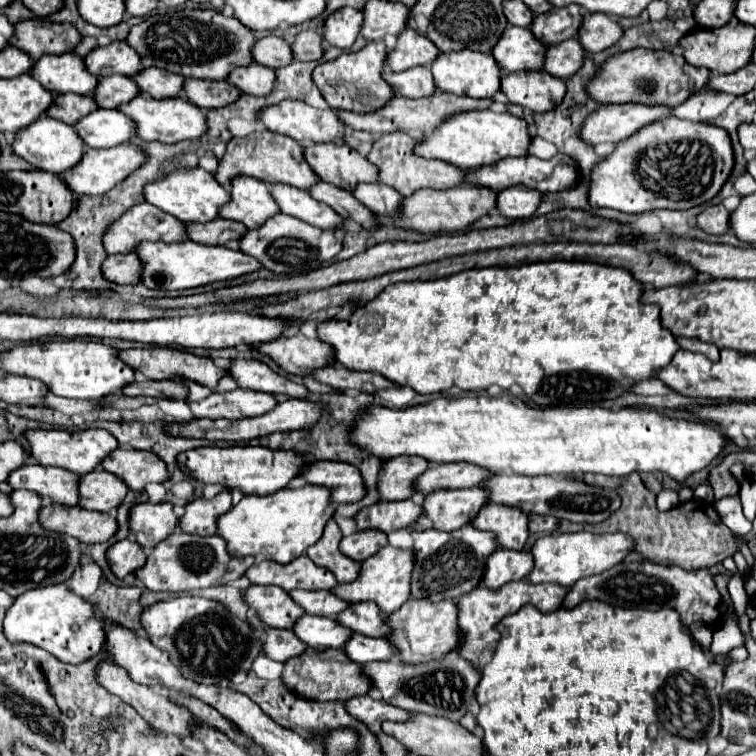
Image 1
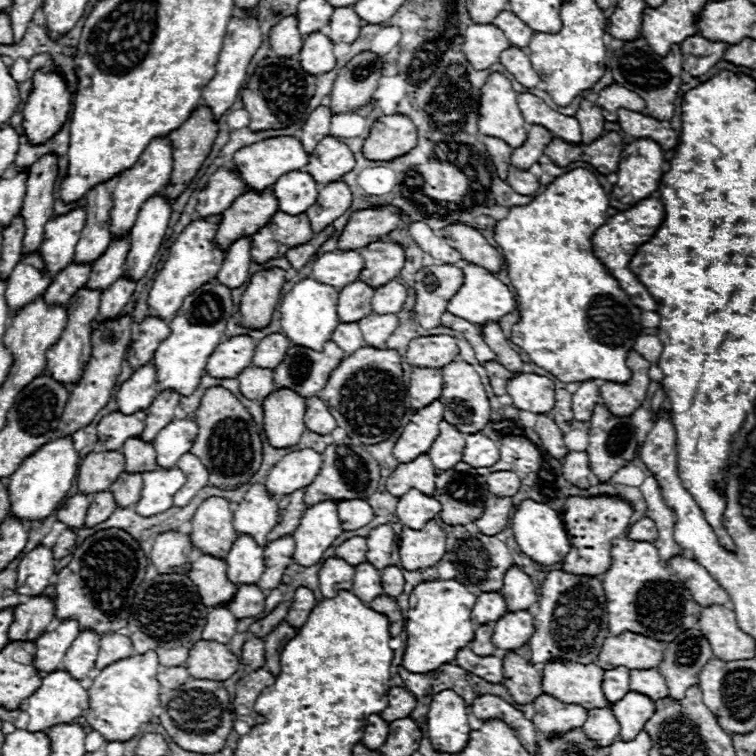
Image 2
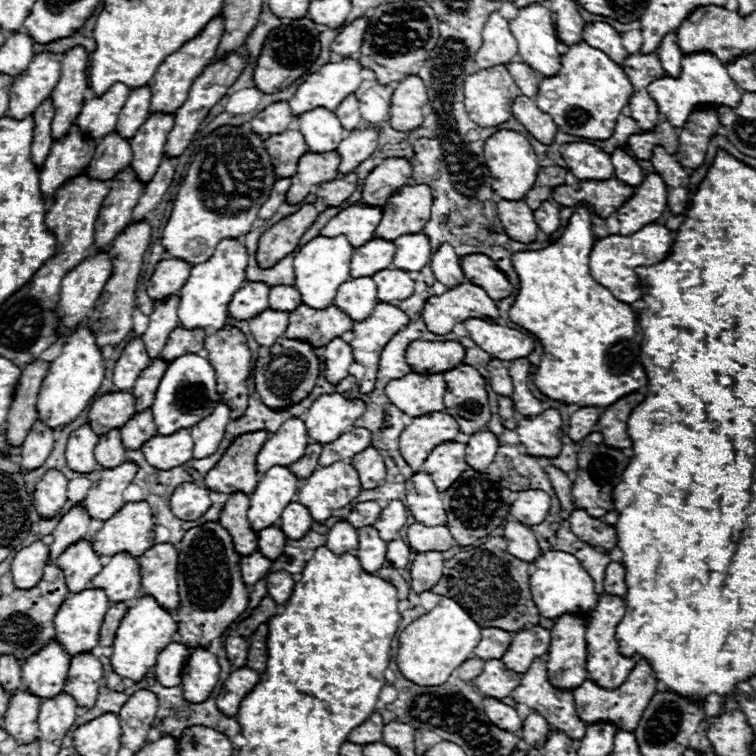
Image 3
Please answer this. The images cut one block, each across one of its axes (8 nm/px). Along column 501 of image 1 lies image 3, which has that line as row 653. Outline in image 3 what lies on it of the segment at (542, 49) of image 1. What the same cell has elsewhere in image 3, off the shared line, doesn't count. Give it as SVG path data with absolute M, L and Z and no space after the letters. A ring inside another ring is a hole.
M48 642L38 656L30 656L22 666L22 686L40 700L54 698L64 690L68 666L70 654L66 654L56 642Z

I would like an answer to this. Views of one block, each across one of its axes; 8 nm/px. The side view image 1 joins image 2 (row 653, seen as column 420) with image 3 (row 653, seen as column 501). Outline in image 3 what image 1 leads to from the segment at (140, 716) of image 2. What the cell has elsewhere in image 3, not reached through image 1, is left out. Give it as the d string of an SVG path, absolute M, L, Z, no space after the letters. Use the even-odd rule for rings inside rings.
M140 596L136 606L128 608L126 616L122 618L122 624L118 626L110 656L112 670L120 678L130 678L134 682L140 682L146 676L146 672L156 664L158 654L172 642L176 630L178 626L170 612L166 612L152 596Z

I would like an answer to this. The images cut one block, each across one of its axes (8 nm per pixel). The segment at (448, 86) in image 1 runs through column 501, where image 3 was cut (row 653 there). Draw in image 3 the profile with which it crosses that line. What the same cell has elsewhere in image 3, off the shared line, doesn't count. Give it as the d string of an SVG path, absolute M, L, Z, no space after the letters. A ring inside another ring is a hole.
M102 590L70 594L54 618L58 644L70 654L90 652L98 646L98 634L110 602Z

